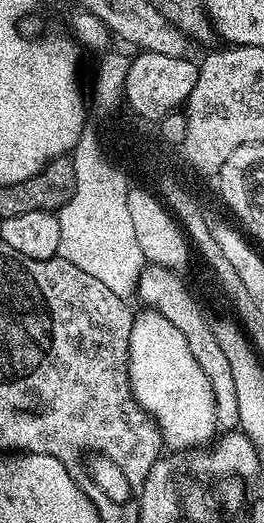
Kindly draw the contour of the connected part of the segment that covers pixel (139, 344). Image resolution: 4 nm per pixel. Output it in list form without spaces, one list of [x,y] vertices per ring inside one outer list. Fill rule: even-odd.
[[[154,308],[142,311],[144,313],[134,314],[129,335],[127,374],[131,380],[131,394],[140,407],[154,417],[168,450],[206,446],[219,429],[213,387],[205,371],[201,371],[201,363],[193,359],[185,335]]]

